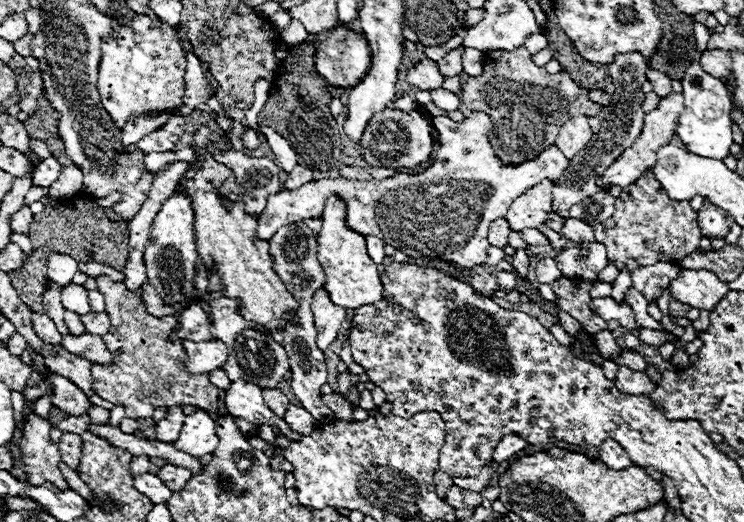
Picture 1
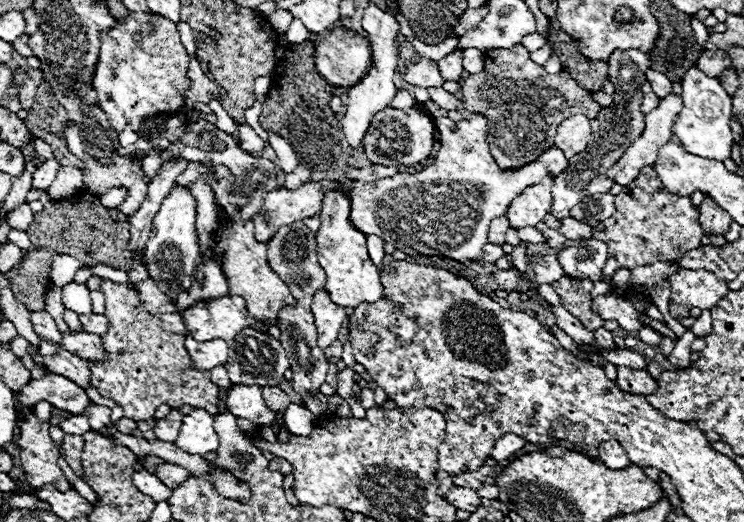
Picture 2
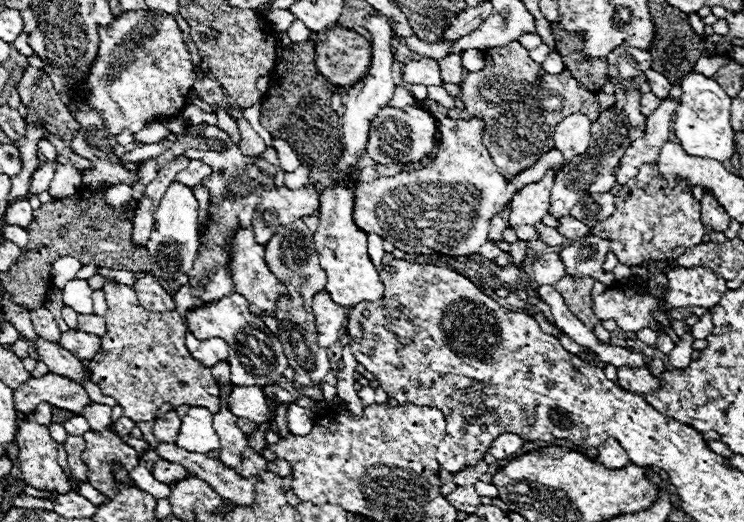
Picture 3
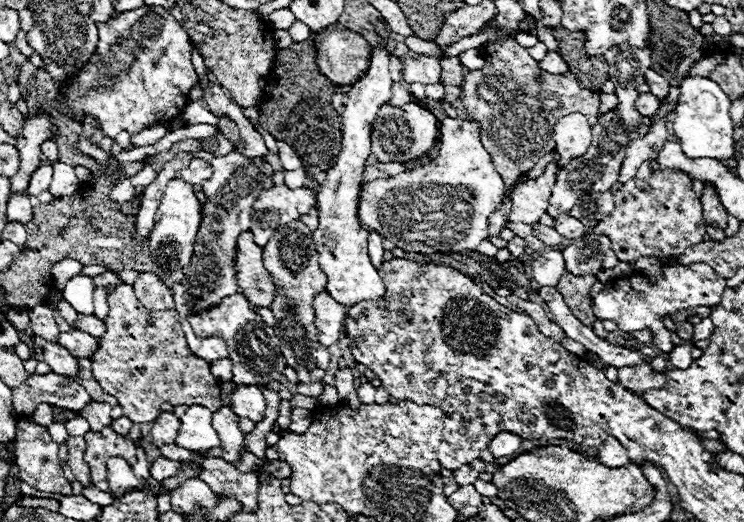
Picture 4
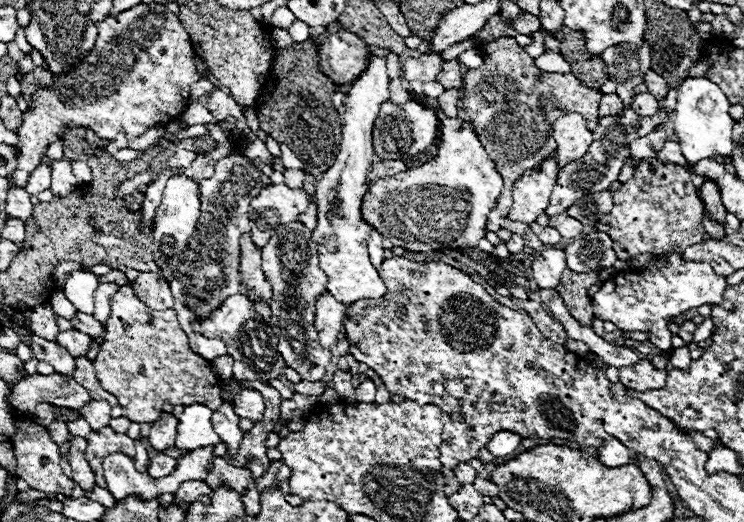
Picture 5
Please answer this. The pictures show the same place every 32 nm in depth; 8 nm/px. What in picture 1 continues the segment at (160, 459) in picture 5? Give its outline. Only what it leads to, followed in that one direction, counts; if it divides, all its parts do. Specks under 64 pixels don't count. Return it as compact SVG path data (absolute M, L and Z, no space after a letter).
M166 464L166 466L160 468L158 478L160 478L172 492L176 492L176 488L182 488L182 486L192 478L192 472L188 472L186 468L174 466L174 464Z

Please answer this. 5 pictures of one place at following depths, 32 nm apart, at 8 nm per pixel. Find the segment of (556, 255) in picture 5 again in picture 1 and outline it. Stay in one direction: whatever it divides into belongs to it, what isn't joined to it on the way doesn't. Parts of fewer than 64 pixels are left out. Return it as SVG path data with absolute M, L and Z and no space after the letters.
M546 256L536 264L536 280L540 284L550 284L550 282L558 280L560 276L562 276L562 272L560 272L560 268L556 268L556 260L554 258Z

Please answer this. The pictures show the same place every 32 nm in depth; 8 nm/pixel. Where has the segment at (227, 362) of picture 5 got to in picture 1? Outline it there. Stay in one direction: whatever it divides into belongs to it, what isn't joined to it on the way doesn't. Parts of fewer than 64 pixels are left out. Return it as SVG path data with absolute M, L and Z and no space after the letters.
M216 368L210 372L210 382L218 388L228 388L232 382L228 380L228 374L222 370L222 368Z

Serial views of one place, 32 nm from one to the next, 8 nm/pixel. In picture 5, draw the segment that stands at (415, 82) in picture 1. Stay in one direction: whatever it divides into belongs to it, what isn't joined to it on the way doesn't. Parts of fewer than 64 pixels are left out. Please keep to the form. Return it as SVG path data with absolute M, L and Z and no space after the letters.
M422 54L420 58L408 58L404 62L404 80L420 80L420 82L434 82L442 68L442 58L436 54Z

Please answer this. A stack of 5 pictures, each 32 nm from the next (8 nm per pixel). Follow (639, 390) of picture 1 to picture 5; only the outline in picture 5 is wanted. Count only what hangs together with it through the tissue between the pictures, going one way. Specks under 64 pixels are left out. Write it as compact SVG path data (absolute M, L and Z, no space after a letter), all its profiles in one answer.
M638 360L634 366L620 368L620 382L634 390L658 390L666 386L668 370L658 370L650 360Z

